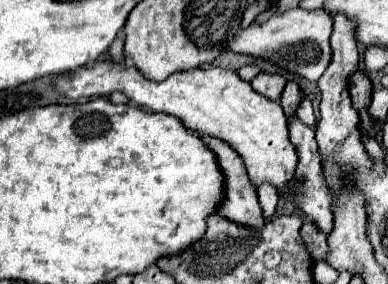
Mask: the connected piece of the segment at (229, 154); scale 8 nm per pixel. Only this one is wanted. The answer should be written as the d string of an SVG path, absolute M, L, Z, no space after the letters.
M209 138L207 144L215 152L219 168L225 176L225 200L217 212L221 212L221 216L227 220L247 224L247 228L253 230L261 230L265 226L265 220L257 202L257 188L249 182L243 160L231 146L221 140Z

